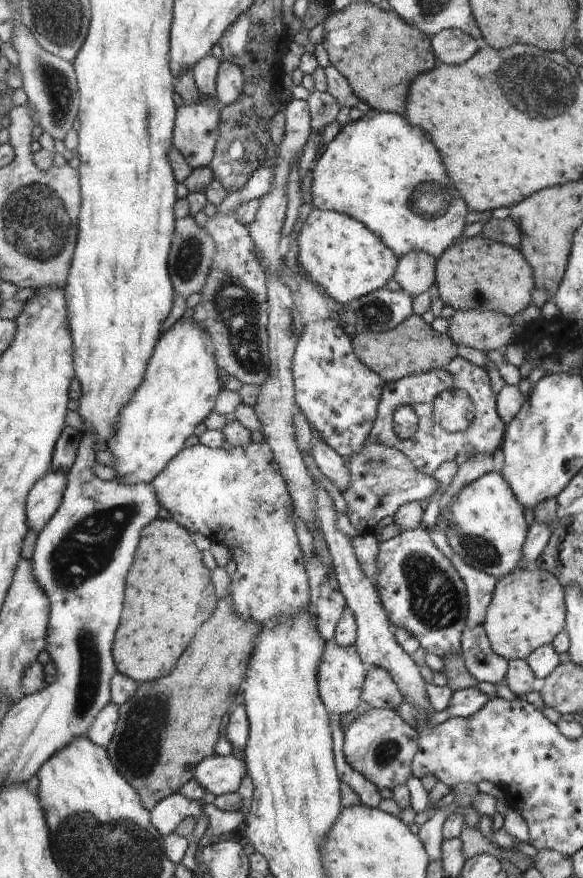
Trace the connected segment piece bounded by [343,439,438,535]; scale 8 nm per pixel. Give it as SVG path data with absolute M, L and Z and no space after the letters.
M372 439L366 440L361 451L344 462L351 474L351 483L343 490L348 504L347 515L352 525L365 535L373 534L374 527L382 518L394 517L403 504L428 499L438 489L437 480L418 471L403 452Z

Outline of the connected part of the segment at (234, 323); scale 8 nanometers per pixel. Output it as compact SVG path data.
M216 213L207 220L204 229L215 242L216 254L201 290L202 299L194 308L191 322L202 326L209 333L215 346L216 361L225 376L236 376L243 385L261 386L269 377L269 334L266 334L269 306L266 304L266 276L254 254L255 242L252 242L253 237L248 234L246 225L238 222L234 213Z

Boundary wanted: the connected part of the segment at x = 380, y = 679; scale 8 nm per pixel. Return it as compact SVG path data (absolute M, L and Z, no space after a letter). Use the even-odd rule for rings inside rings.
M368 666L367 669L368 676L361 692L362 703L370 708L396 711L405 697L392 675L382 667Z

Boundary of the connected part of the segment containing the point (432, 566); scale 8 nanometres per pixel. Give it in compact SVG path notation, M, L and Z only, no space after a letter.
M418 527L401 531L400 534L387 541L379 541L379 551L376 557L379 571L374 581L380 592L382 606L385 607L389 622L394 627L403 628L415 636L424 650L444 658L448 653L461 654L460 636L465 630L469 597L465 579L461 577L450 558L442 553L442 546L434 542L434 534L430 532L429 529L423 530Z

